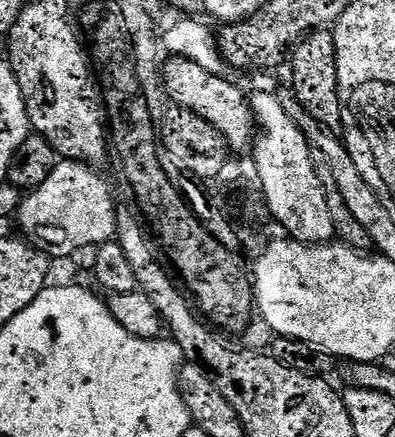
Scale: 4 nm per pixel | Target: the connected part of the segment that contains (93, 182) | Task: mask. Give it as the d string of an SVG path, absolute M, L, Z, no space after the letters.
M62 160L48 174L48 179L40 187L27 191L18 205L16 221L22 227L21 235L29 240L34 247L46 253L51 258L68 258L80 246L98 246L115 239L118 231L120 208L114 205L114 192L110 184L101 176L97 167L81 164L79 160Z

